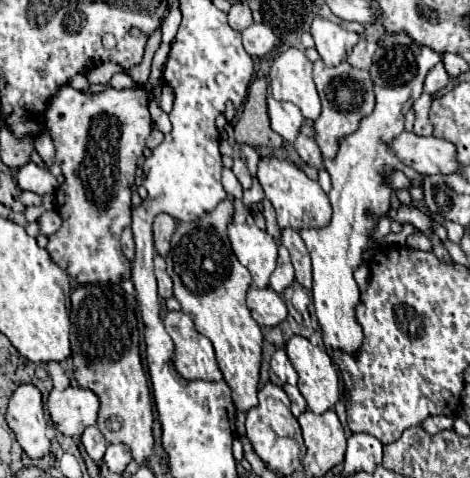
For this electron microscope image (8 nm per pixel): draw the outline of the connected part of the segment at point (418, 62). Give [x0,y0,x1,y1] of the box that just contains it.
[300,33,442,357]

